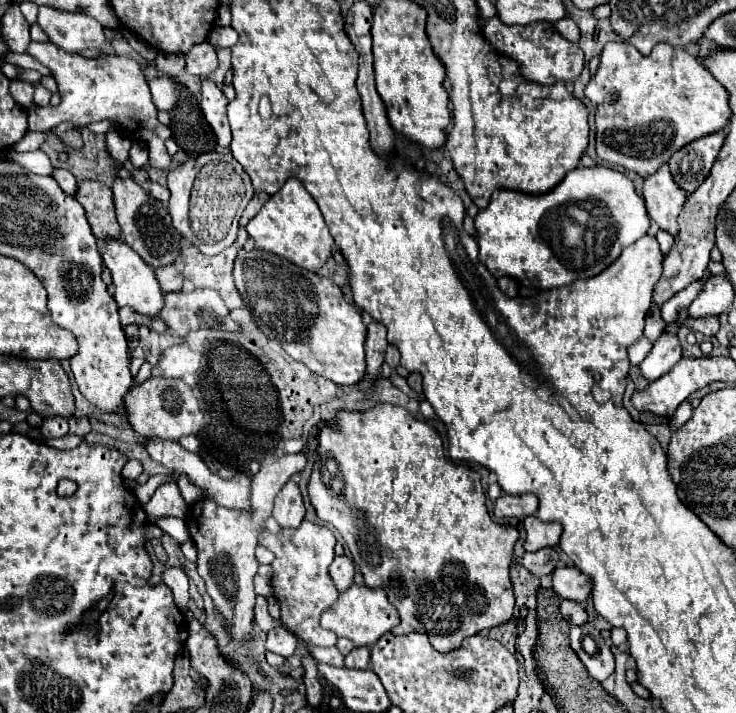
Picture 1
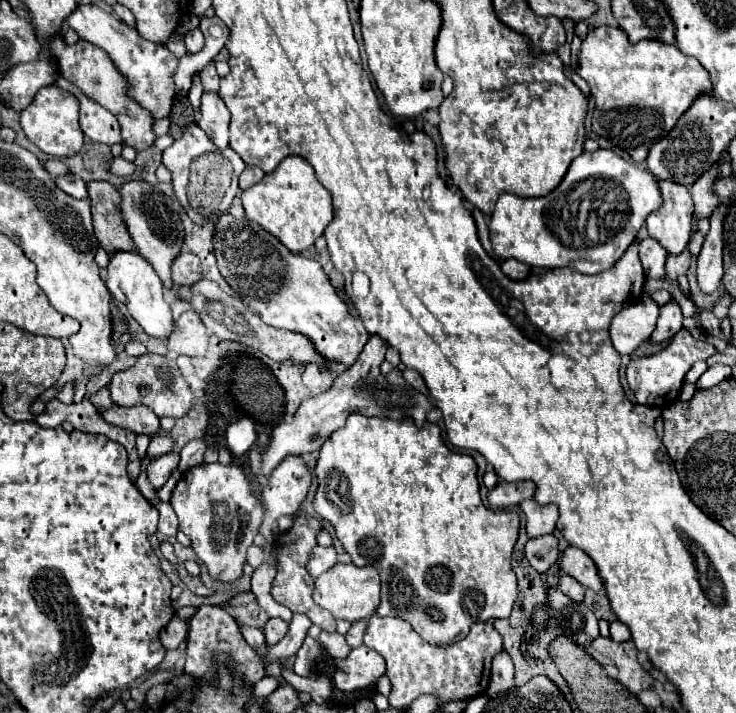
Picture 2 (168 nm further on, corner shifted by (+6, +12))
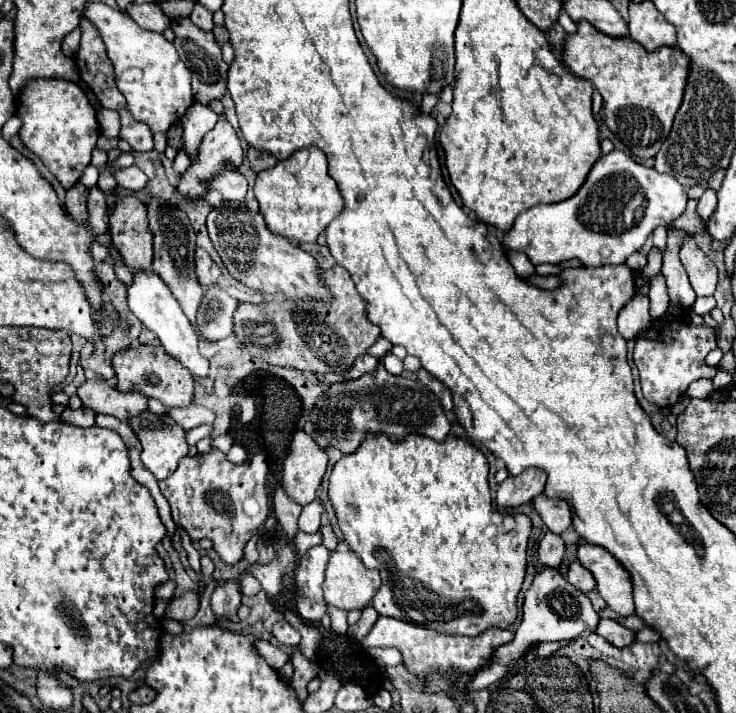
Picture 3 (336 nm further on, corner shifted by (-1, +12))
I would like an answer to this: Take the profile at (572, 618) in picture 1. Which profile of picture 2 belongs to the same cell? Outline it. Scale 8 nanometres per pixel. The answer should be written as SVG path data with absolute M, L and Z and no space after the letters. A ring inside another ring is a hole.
M563 574L561 578L559 578L559 590L563 592L563 594L567 594L571 600L577 600L577 602L583 602L583 594L585 594L585 588L575 580L575 578L571 578L571 576L567 576L567 574Z

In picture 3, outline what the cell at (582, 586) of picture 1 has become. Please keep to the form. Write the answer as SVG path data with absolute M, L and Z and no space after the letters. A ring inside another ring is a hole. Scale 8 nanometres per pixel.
M580 544L578 562L592 572L600 596L614 612L622 616L634 612L632 580L630 574L618 564L618 560L614 560L604 548L594 544Z

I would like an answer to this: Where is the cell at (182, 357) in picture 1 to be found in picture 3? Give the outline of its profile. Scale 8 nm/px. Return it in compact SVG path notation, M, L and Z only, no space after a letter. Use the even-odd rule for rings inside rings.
M208 290L202 298L196 316L196 330L210 342L218 342L232 334L232 312L238 306L234 298L230 298L222 290Z

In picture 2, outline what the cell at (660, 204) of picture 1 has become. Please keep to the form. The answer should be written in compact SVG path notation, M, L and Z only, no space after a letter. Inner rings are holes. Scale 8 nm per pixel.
M659 180L665 204L649 214L647 230L669 254L679 254L687 248L693 218L693 200L687 186Z

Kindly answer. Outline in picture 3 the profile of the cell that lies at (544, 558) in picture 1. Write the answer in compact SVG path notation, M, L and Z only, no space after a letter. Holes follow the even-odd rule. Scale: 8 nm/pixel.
M548 532L538 548L538 558L546 568L558 568L564 556L564 540L558 534Z

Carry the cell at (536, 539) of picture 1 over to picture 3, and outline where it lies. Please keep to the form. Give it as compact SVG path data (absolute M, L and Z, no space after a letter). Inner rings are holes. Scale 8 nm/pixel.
M544 494L536 496L532 500L534 510L540 514L542 522L548 526L550 532L554 534L562 534L570 524L572 524L572 516L570 516L570 508L564 500L554 500L554 498L546 498Z

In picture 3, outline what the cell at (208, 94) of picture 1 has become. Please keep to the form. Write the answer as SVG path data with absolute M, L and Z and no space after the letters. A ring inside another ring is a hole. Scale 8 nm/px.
M224 114L218 116L218 124L208 132L202 142L202 152L198 152L198 164L192 164L184 176L180 178L178 190L188 198L200 198L206 192L206 182L222 168L222 164L230 160L236 168L242 164L242 148L240 140Z

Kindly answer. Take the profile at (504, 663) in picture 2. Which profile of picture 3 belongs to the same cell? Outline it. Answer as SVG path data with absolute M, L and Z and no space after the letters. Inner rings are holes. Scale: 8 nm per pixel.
M544 568L536 578L530 590L524 598L524 618L516 630L516 636L512 642L504 644L498 652L494 652L494 662L508 666L516 662L524 650L534 642L562 642L572 640L578 636L584 636L588 632L594 632L598 628L600 616L594 610L590 598L578 588L574 588L556 568Z

